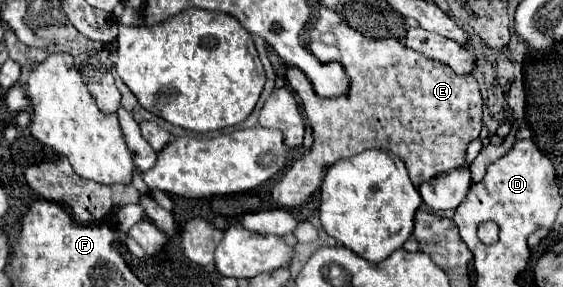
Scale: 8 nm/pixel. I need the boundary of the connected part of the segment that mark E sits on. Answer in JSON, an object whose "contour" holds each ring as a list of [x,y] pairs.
{"contour":[[[339,25],[333,31],[337,35],[337,49],[341,51],[341,63],[343,69],[347,71],[349,77],[349,91],[339,97],[319,97],[315,95],[315,89],[311,81],[303,75],[301,69],[289,66],[285,73],[285,78],[301,97],[305,115],[313,127],[313,149],[311,153],[305,153],[303,157],[297,159],[291,169],[281,177],[281,181],[275,183],[273,187],[273,199],[281,207],[299,207],[305,199],[309,199],[321,185],[327,169],[345,157],[357,155],[365,149],[381,147],[397,157],[403,159],[403,163],[409,169],[409,177],[415,187],[419,187],[423,181],[431,179],[433,175],[457,169],[465,163],[465,151],[467,145],[479,137],[479,131],[483,127],[481,123],[481,109],[483,109],[483,99],[479,93],[479,83],[475,81],[473,75],[457,75],[451,71],[451,67],[427,59],[419,55],[417,51],[401,45],[397,39],[383,39],[383,41],[369,41],[361,33],[353,31],[347,25]]]}

